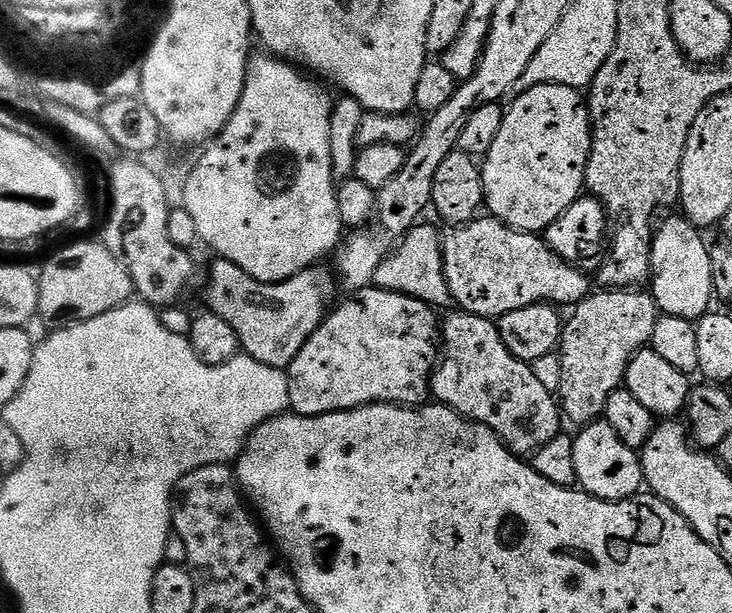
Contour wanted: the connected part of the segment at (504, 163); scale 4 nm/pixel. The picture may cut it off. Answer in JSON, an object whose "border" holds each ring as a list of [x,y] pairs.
{"border":[[[534,86],[511,102],[513,104],[507,105],[502,118],[502,130],[498,130],[494,146],[490,146],[487,156],[482,160],[484,203],[487,211],[507,228],[540,234],[585,191],[584,175],[592,149],[592,120],[588,117],[585,97],[570,86]]]}

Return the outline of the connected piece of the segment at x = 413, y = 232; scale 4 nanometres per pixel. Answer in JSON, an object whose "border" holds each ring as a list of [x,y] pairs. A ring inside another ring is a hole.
{"border":[[[427,222],[413,227],[393,249],[391,255],[378,266],[373,285],[391,292],[405,293],[440,310],[447,309],[453,299],[445,278],[441,231]]]}

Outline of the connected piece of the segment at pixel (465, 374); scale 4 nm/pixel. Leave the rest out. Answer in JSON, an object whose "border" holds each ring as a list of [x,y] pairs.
{"border":[[[463,310],[448,314],[442,320],[442,359],[432,374],[431,395],[458,415],[494,430],[521,458],[531,457],[546,442],[561,435],[562,413],[557,397],[538,382],[531,363],[524,363],[506,348],[497,321]]]}

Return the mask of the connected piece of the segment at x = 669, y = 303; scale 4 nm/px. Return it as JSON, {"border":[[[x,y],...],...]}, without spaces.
{"border":[[[680,214],[670,217],[661,228],[659,225],[655,229],[652,237],[650,291],[657,309],[665,316],[686,318],[695,322],[701,316],[707,316],[713,307],[710,248],[709,245],[704,245],[700,236],[703,236],[701,229]]]}

